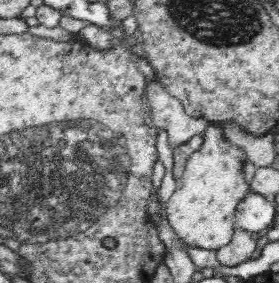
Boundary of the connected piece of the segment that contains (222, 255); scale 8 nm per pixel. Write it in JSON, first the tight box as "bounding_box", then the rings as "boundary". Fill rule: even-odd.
{"bounding_box":[212,227,255,267],"boundary":[[[235,227],[231,241],[215,251],[212,257],[224,266],[235,267],[244,261],[249,261],[253,251],[255,251],[255,239],[251,236],[251,232]]]}

